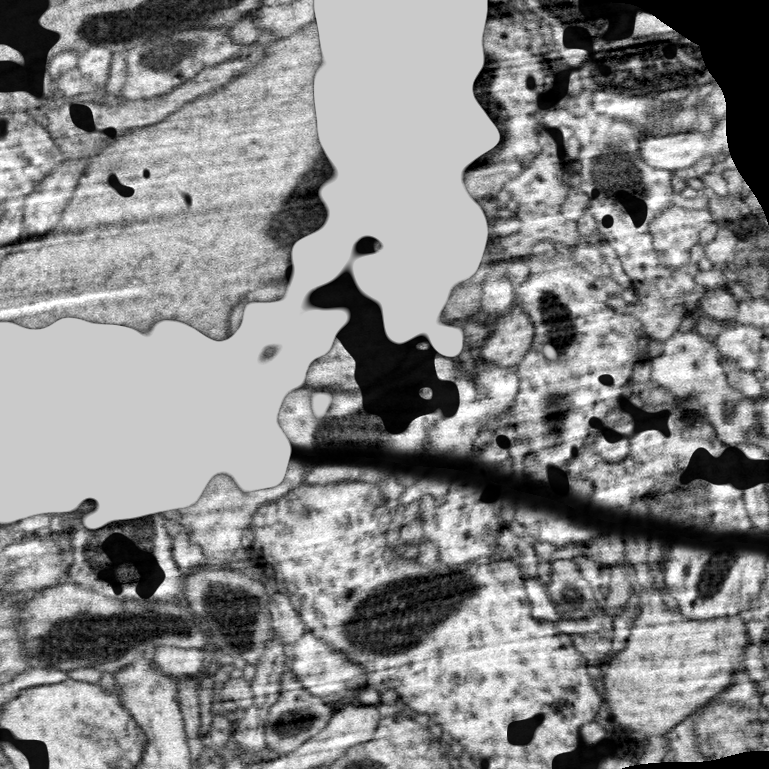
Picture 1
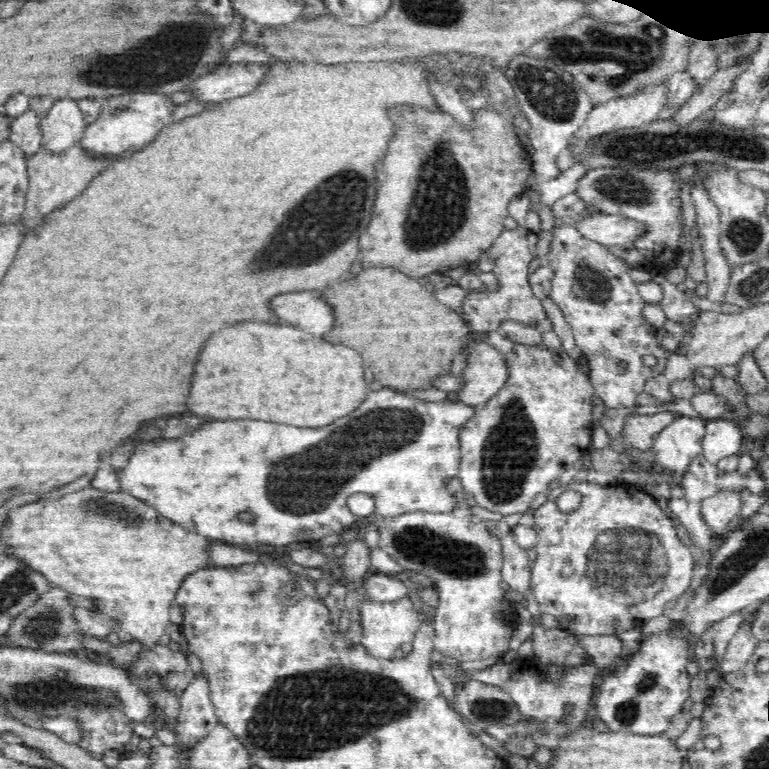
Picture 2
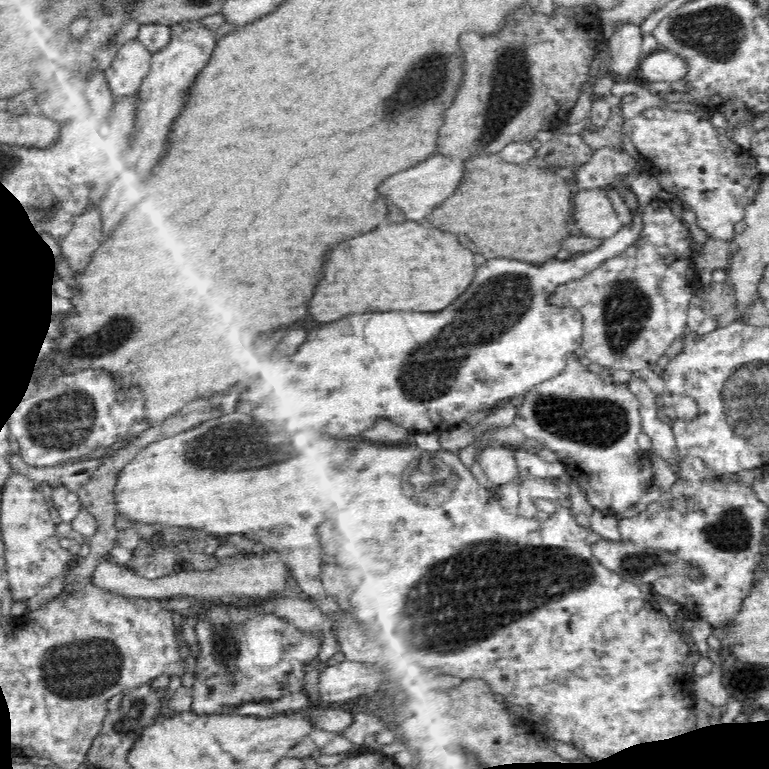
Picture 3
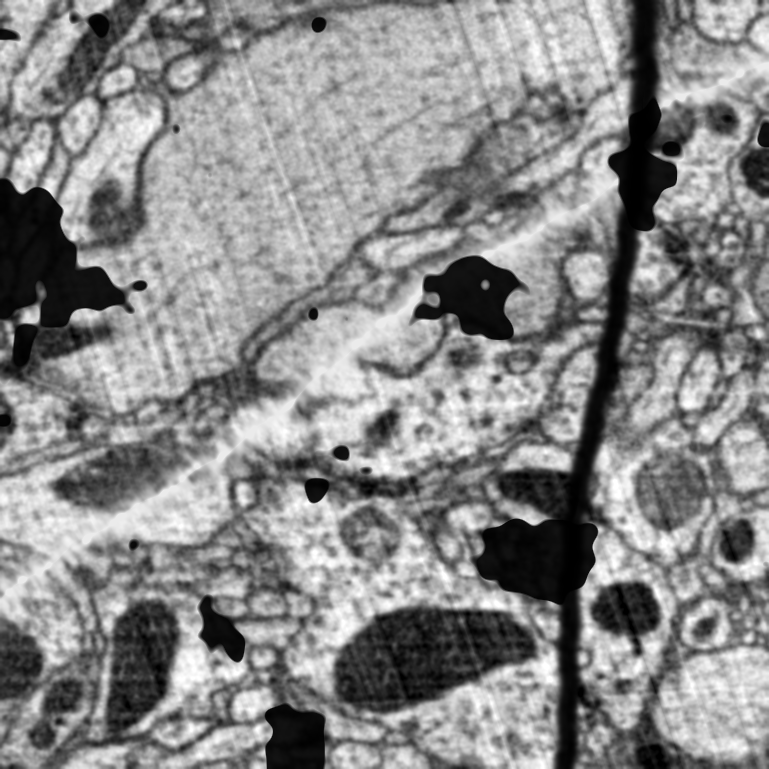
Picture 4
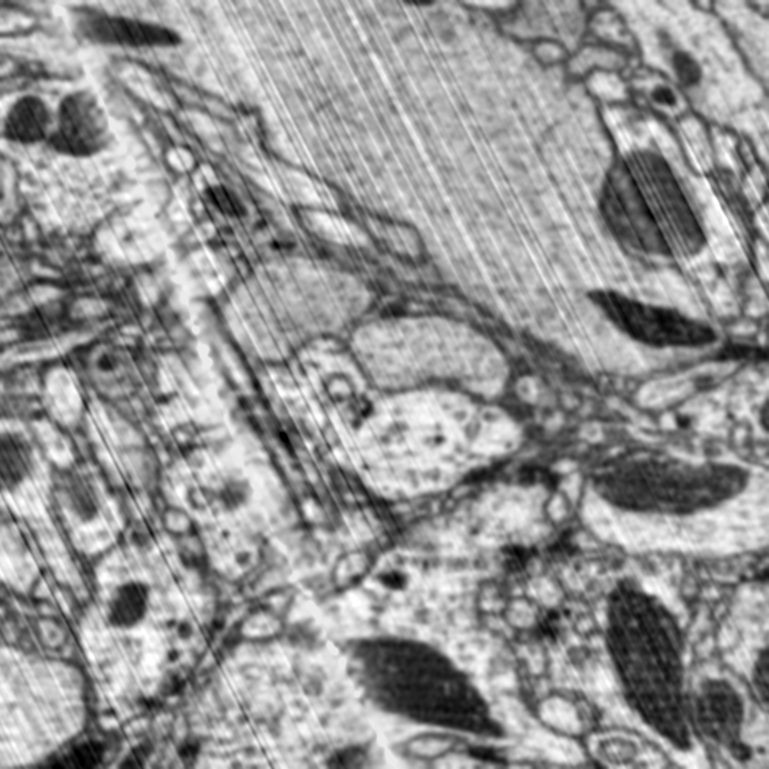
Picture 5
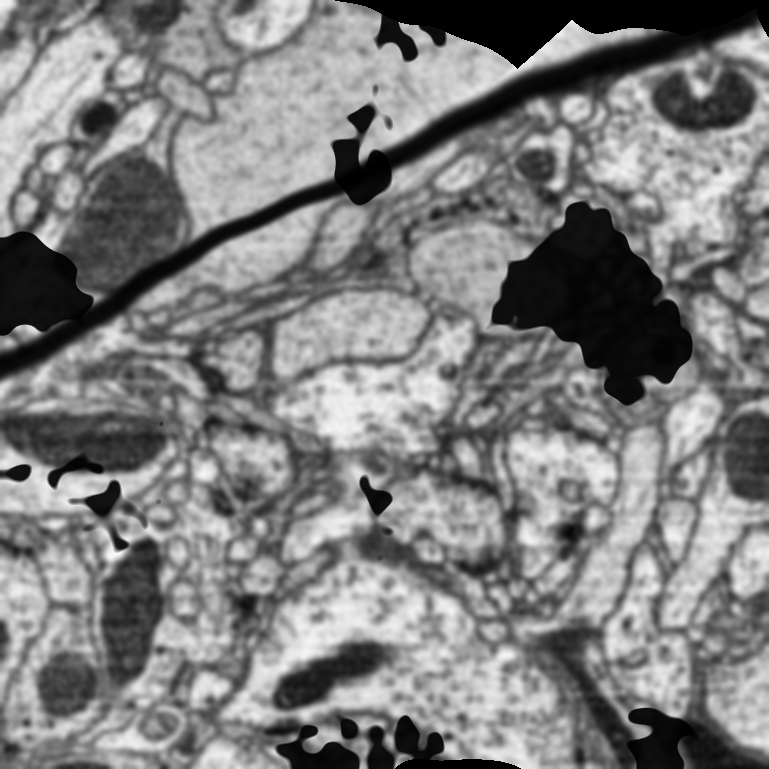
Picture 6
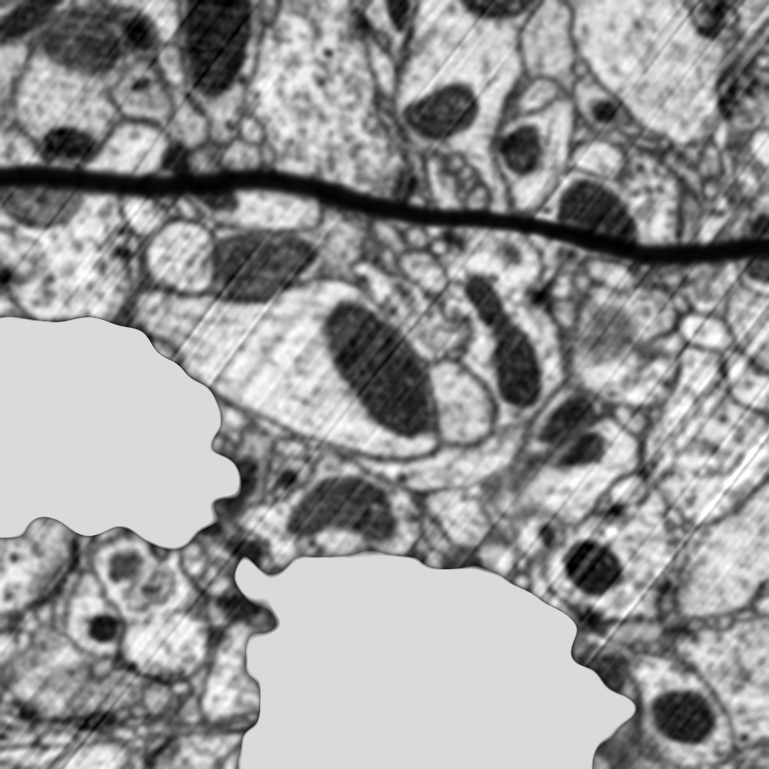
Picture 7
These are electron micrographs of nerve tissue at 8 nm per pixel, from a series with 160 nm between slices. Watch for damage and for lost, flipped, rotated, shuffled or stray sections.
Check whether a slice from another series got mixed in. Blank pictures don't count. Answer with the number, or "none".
7

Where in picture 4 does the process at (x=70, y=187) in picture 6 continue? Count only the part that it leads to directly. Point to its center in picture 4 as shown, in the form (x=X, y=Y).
(x=77, y=127)

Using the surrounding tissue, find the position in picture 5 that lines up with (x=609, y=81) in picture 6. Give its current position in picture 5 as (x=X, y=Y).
(x=156, y=131)

